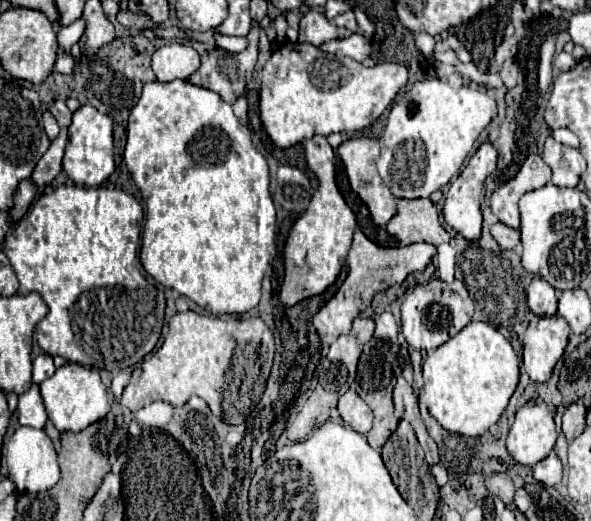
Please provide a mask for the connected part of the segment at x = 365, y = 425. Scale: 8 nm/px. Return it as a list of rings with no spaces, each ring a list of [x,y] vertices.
[[[346,391],[338,401],[338,411],[346,425],[350,425],[354,431],[366,435],[372,427],[372,411],[370,407],[358,397],[356,391]]]

